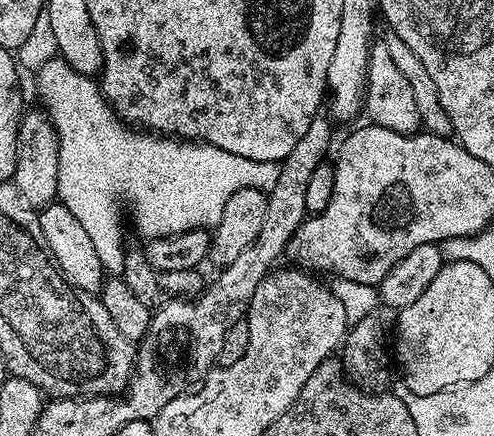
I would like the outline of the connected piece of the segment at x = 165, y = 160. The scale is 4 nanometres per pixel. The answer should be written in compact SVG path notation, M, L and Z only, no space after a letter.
M52 58L37 71L37 95L57 130L57 199L87 229L110 276L120 276L125 270L121 202L133 206L138 233L146 240L158 239L200 227L216 228L231 193L252 187L268 193L278 180L280 163L235 157L209 143L166 137L126 123L113 112L90 76L71 69L63 58Z

